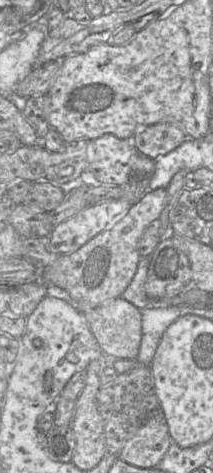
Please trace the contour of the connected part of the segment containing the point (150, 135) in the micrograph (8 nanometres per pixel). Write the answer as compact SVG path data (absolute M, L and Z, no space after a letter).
M162 122L139 129L132 142L140 154L154 160L178 147L186 138L186 134L179 126Z

